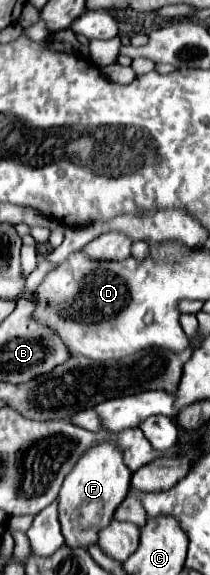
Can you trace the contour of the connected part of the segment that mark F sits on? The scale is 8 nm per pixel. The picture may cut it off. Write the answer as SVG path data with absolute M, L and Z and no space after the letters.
M100 441L80 455L74 469L66 475L58 495L60 525L66 545L86 549L88 545L96 543L98 531L112 521L114 509L126 497L130 489L130 477L132 471L124 463L124 453L112 441Z

